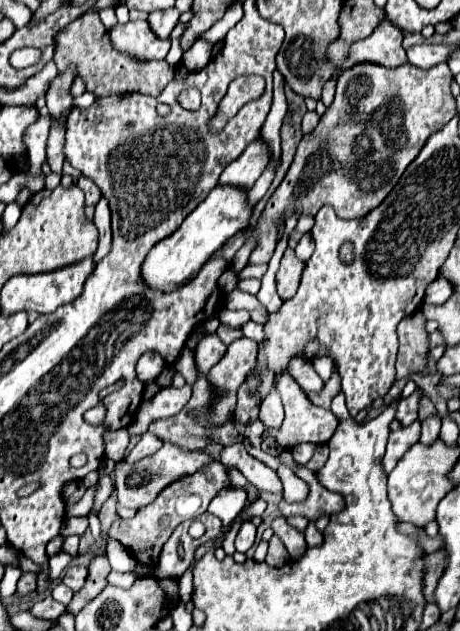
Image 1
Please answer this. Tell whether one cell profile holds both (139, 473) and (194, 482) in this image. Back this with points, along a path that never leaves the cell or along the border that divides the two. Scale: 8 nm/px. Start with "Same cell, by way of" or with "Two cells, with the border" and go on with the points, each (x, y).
Two cells, with the border (136, 510), (142, 509), (149, 505), (150, 502), (153, 502), (155, 497), (162, 491), (162, 488), (167, 487), (175, 479), (198, 471), (213, 459)

